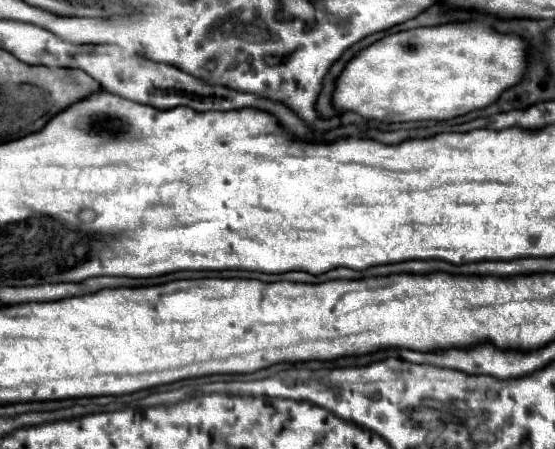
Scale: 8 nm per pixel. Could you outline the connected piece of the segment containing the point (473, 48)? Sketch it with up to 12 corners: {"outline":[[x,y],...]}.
{"outline":[[401,31],[335,79],[339,113],[445,121],[495,103],[527,43]]}

